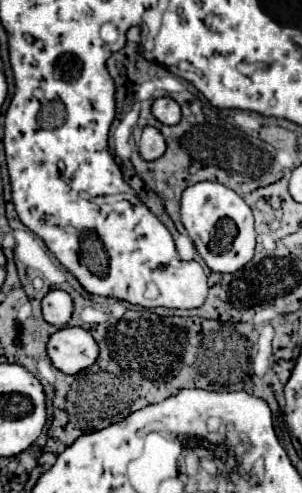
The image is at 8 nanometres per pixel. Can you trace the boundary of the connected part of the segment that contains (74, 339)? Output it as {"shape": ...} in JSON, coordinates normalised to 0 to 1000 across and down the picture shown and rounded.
{"shape":[[[265,663],[185,671],[159,692],[159,724],[185,748],[245,761],[298,744],[325,724],[325,700],[305,680]]]}

